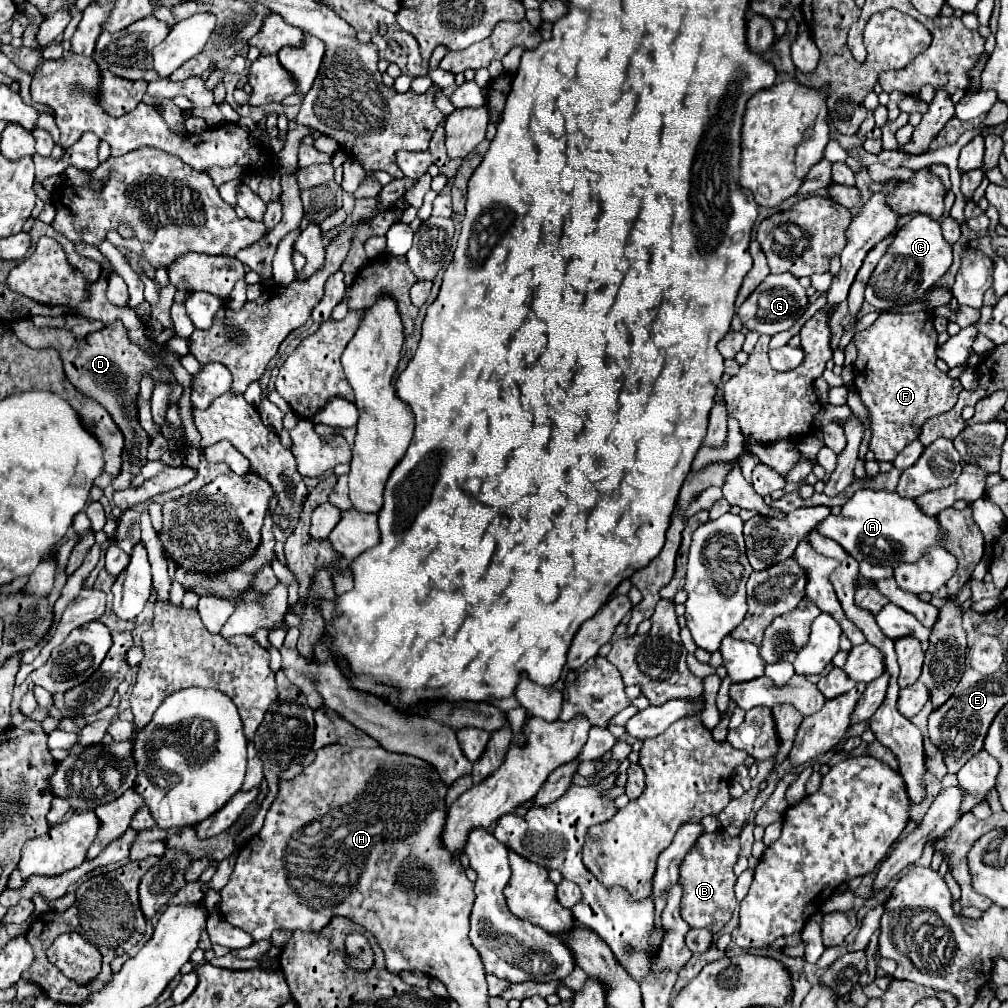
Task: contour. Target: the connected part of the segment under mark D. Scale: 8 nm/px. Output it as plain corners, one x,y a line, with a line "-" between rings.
30,318
14,322
12,332
18,336
18,340
22,340
30,348
52,348
54,346
58,350
62,362
64,362
64,370
66,370
66,376
70,378
70,382
82,394
86,394
88,398
102,404
114,416
114,422
118,424
118,428
122,430
122,434
126,438
126,446
122,452
124,464
122,464
118,478
112,480
112,488
114,490
126,490
132,484
134,476
148,462
146,454
148,454
150,438
140,428
138,412
136,412
136,394
140,390
140,386
138,386
140,378
144,372
148,372
154,378
154,382
158,382
158,380
174,382
174,378
168,374
160,376
156,372
154,358
148,352
144,352
140,346
136,346
128,340
128,332
126,332
122,320
116,320
112,326
106,326
98,332
92,332
92,336
86,336
86,340
76,340
66,330
46,330
46,328
40,330
32,324

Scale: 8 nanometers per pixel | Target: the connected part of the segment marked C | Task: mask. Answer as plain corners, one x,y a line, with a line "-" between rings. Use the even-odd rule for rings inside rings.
914,216
910,222
906,222
898,232
896,232
896,238
894,242
888,246
886,254
882,256
882,260
878,262
876,270
872,272
870,276
870,282
866,286
866,302
872,304
874,308
878,310
892,310
892,308
898,308
898,306
904,306
904,304
914,304
918,302
924,292
936,284
944,274
946,270
952,266
952,244
944,240
942,236
942,228
940,228
940,222
938,220
930,220
930,216

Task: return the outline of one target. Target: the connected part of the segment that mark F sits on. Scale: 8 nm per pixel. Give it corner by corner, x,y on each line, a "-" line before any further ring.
882,312
880,318
866,330
854,334
854,344
858,350
858,358
854,362
854,388
858,390
862,404
870,412
870,428
872,440
870,450
876,454
876,460
894,460
898,452
918,438
918,432
926,418
948,412
962,390
960,380
950,378
946,372
936,368
936,349
938,333
934,328
933,317
930,314
892,314

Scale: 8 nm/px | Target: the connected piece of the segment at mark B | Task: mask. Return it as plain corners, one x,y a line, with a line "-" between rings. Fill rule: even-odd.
724,830
702,834
698,838
698,844
690,848
686,858
680,864
680,880
682,880
682,906
680,914
688,922
690,928
706,928
710,932
720,932
726,922
732,918
732,912
736,910
738,902
734,896
734,884
736,874
722,874
722,870
732,870
738,860
740,852
740,836
730,836
-
732,864
732,866
730,866

